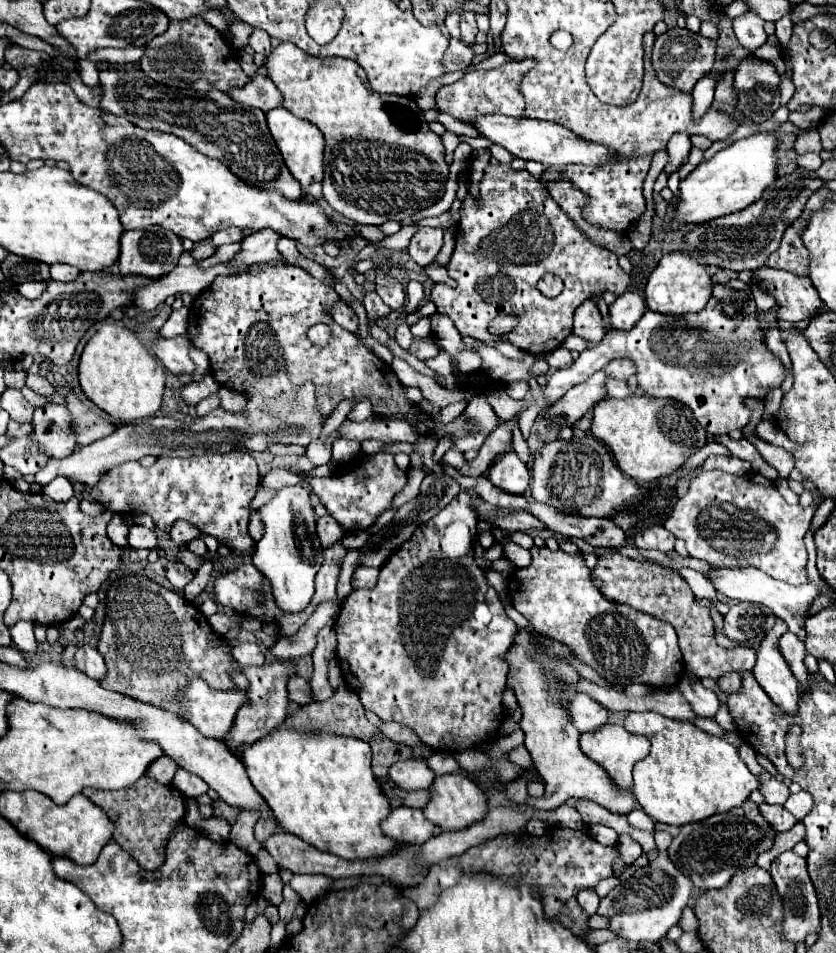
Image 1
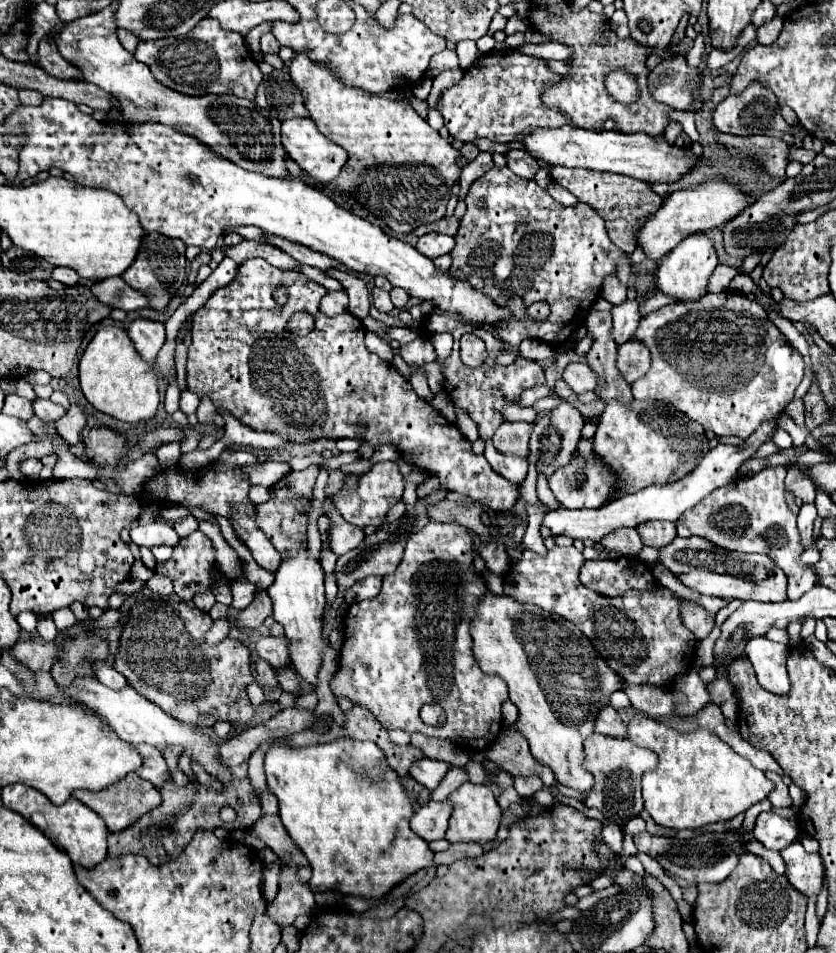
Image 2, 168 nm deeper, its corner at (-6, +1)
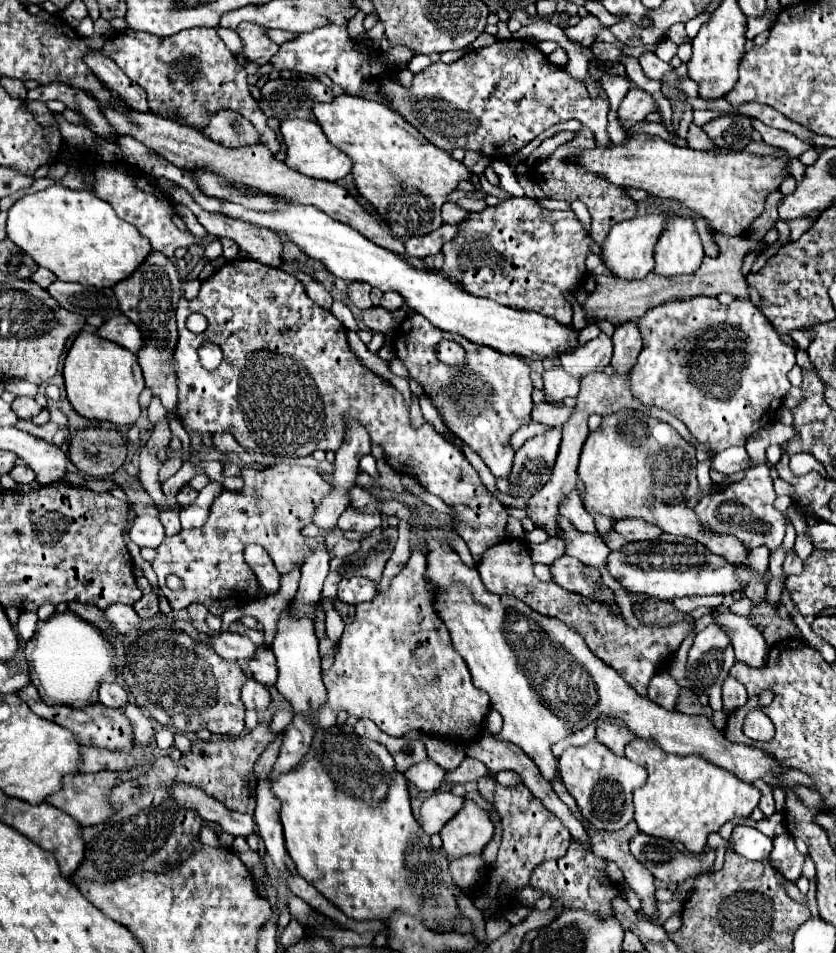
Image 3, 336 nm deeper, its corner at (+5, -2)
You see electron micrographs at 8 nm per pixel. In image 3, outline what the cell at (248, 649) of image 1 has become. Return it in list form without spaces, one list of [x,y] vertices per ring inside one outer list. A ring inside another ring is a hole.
[[[249,678],[241,688],[241,700],[247,708],[261,710],[269,706],[271,696],[269,696],[269,690],[261,682],[257,682],[255,678]]]

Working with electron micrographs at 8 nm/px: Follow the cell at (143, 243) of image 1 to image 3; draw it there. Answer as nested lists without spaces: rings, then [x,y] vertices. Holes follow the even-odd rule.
[[[153,250],[127,280],[121,280],[113,286],[121,312],[131,322],[135,322],[137,328],[143,332],[145,344],[143,344],[143,352],[139,352],[137,358],[143,368],[145,384],[153,390],[155,396],[161,398],[169,418],[175,416],[177,410],[177,380],[173,370],[173,352],[177,344],[175,308],[179,302],[179,286],[181,282],[175,264],[157,250]]]

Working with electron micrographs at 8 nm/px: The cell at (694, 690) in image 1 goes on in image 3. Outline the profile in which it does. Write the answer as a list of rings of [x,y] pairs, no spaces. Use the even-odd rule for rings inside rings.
[[[659,672],[649,684],[649,698],[665,710],[677,710],[679,684],[669,672]]]

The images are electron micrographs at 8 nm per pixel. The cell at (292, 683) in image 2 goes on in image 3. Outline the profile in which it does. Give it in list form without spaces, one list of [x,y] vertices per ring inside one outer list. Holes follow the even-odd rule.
[[[263,648],[263,652],[259,652],[259,658],[249,660],[249,668],[253,672],[253,678],[261,684],[273,686],[277,682],[277,660],[269,648]]]

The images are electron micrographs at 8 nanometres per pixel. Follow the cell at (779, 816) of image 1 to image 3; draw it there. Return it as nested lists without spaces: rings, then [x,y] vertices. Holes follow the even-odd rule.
[[[735,826],[731,844],[733,850],[745,856],[747,860],[759,860],[759,858],[769,858],[773,848],[773,838],[761,834],[753,826]]]

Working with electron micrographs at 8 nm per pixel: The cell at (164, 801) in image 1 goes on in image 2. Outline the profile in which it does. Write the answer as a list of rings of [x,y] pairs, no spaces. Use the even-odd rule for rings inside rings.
[[[128,773],[122,781],[118,781],[118,785],[108,785],[108,787],[102,789],[102,791],[80,791],[80,789],[78,789],[78,791],[72,793],[72,797],[78,799],[78,801],[82,801],[82,803],[84,803],[86,807],[90,807],[94,813],[98,813],[98,815],[106,821],[108,831],[126,829],[132,821],[136,821],[138,817],[142,817],[142,815],[148,813],[150,809],[158,807],[160,801],[162,801],[160,791],[158,791],[152,783],[140,779],[136,773]]]

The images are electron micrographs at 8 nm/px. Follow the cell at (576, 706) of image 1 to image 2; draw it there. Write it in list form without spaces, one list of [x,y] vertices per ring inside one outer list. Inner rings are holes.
[[[610,705],[600,711],[594,729],[596,729],[596,733],[610,735],[610,737],[618,737],[618,739],[628,737],[628,735],[626,735],[626,725],[624,725],[624,721],[620,719],[620,715],[618,715]]]

